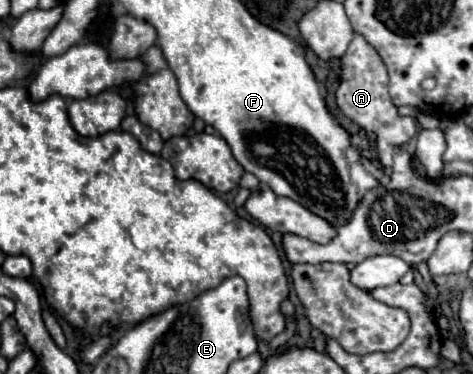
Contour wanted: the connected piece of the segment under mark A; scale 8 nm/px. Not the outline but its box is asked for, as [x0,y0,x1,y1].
[337,34,417,168]

